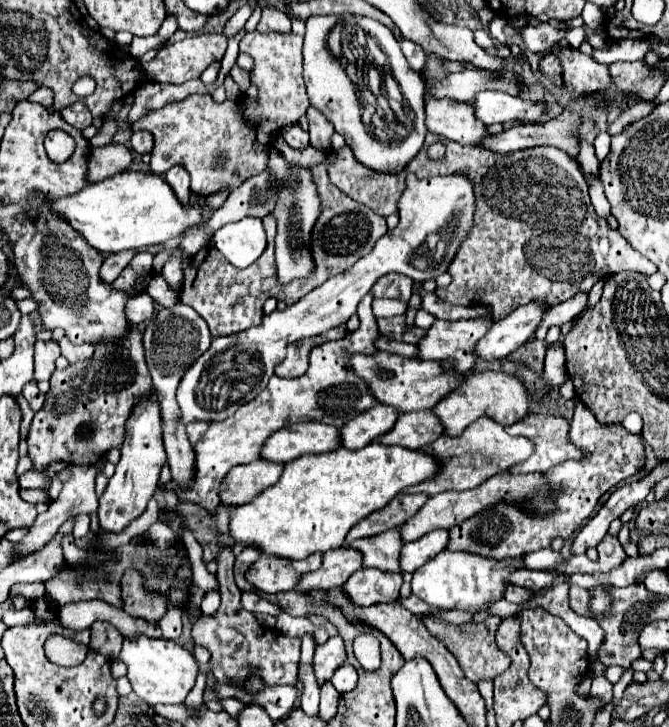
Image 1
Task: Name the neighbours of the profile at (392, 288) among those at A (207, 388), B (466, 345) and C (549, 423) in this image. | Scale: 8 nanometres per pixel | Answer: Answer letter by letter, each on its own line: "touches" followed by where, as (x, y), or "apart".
A: touches (395, 272)
B: apart
C: apart

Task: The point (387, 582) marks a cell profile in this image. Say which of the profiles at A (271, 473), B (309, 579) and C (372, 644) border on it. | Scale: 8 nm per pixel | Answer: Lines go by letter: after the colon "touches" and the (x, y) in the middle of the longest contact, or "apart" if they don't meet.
A: apart
B: touches (349, 576)
C: apart

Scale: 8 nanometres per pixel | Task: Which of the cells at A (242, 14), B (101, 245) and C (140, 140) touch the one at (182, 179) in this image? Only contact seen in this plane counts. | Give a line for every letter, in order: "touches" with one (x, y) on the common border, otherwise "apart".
A: apart
B: touches (173, 192)
C: apart

